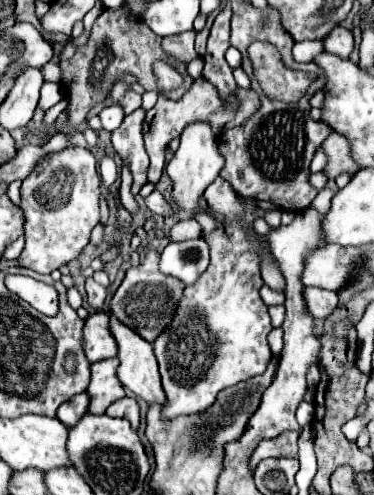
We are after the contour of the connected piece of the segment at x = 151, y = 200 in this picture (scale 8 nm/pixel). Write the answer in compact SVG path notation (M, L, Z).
M154 190L148 198L146 198L146 204L148 204L148 208L154 212L154 214L160 214L160 216L172 216L172 212L174 212L174 208L172 208L172 204L158 192L158 190Z

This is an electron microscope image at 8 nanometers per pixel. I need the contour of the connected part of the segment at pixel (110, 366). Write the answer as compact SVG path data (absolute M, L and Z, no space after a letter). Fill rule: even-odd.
M108 358L92 364L92 380L88 386L92 414L104 414L110 404L126 396L116 376L116 370L118 370L118 358Z

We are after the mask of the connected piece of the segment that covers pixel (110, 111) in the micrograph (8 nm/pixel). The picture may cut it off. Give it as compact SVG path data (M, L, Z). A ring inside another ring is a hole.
M110 106L110 108L104 108L102 112L100 112L100 120L102 120L102 128L104 130L116 130L120 124L122 124L122 120L124 120L124 110L122 110L122 106Z

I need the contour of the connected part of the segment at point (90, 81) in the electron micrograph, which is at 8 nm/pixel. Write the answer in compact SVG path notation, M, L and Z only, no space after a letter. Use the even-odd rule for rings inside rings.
M120 6L118 10L102 10L92 26L88 42L80 46L68 62L60 64L62 86L70 96L70 106L66 110L66 114L70 116L70 130L78 130L78 124L86 120L88 112L96 104L102 104L106 100L114 82L124 74L136 76L138 84L142 84L144 90L156 90L156 78L152 74L152 64L156 60L168 62L166 52L162 52L162 38L154 34L142 20L130 20L130 8Z

